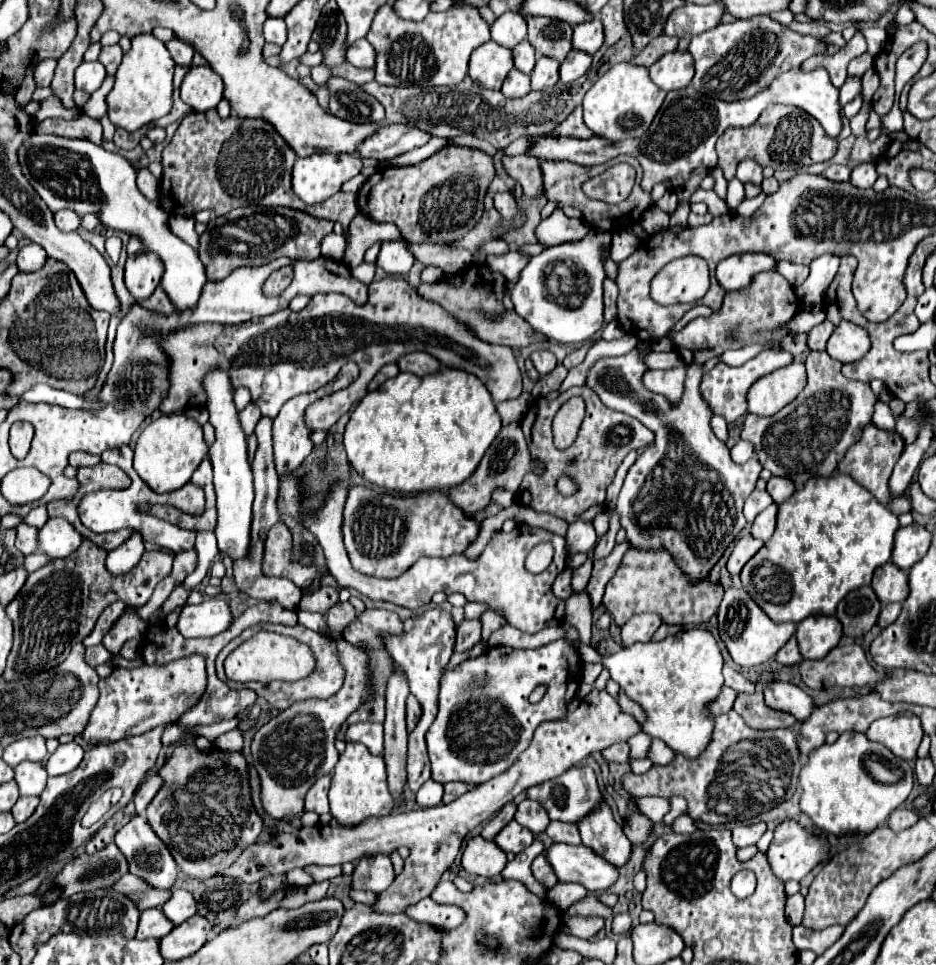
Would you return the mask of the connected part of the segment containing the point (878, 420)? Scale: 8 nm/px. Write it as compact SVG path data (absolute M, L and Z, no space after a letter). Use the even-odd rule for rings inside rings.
M882 401L876 403L876 409L874 409L874 417L872 417L872 423L878 427L878 429L886 429L886 431L892 431L894 429L894 423L896 419L892 417L890 413L890 407Z

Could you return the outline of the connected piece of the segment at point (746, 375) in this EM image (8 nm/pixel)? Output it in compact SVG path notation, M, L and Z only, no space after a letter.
M762 351L754 359L746 361L740 367L730 367L726 363L718 363L710 373L706 373L702 377L702 381L700 381L700 393L702 393L702 397L706 399L706 403L710 405L710 409L716 415L722 415L728 423L734 423L738 417L742 417L746 413L746 393L748 393L750 385L756 379L772 373L774 369L786 367L790 363L792 363L792 355L790 353L780 353L780 351Z

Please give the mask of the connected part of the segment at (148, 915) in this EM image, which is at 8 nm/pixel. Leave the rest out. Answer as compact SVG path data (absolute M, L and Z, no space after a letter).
M146 909L140 915L140 925L138 925L138 939L162 939L172 931L172 923L166 919L166 915L160 909Z

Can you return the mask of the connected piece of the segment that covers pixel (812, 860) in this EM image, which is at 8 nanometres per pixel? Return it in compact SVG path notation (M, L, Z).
M788 819L776 827L766 855L780 881L800 881L826 859L828 841L824 835L810 835L802 823Z

